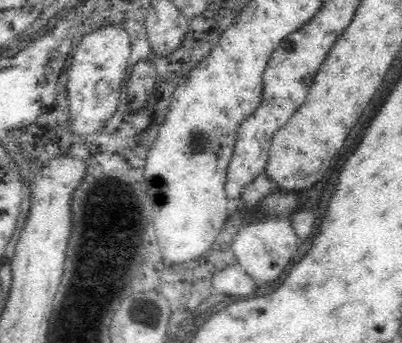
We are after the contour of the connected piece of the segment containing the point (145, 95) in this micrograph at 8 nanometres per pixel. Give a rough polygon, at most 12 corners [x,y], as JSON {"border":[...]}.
{"border":[[149,60],[132,66],[128,108],[138,112],[153,96],[156,69]]}

